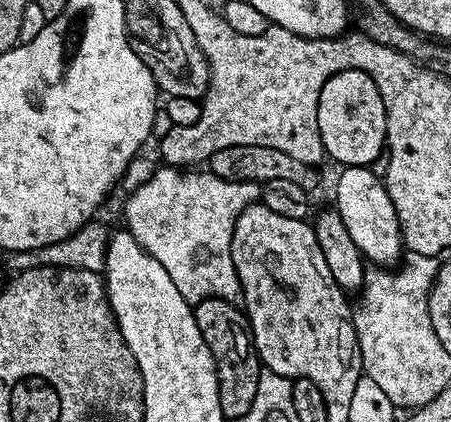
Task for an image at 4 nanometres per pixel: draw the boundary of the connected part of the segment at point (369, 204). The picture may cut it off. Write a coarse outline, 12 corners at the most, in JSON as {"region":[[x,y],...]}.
{"region":[[342,168],[333,205],[362,256],[391,267],[405,249],[384,180]]}

